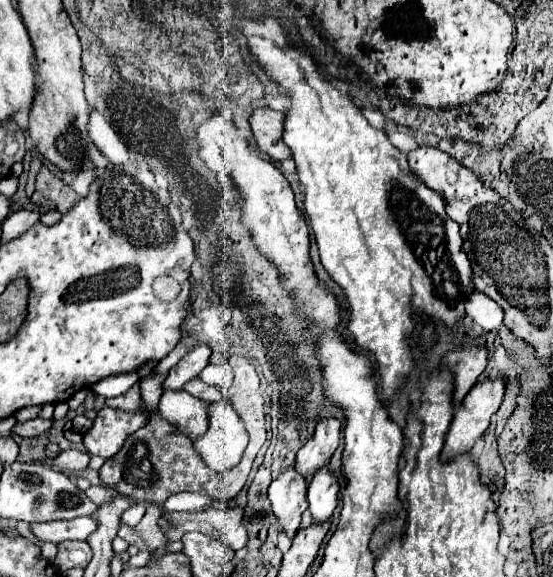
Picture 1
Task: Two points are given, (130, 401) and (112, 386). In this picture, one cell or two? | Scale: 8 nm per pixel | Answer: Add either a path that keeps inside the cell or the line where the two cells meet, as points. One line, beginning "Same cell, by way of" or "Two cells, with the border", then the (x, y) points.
Two cells, with the border (106, 398), (121, 396), (125, 394), (128, 391), (128, 389), (130, 389), (130, 387), (133, 387), (136, 383), (140, 383)

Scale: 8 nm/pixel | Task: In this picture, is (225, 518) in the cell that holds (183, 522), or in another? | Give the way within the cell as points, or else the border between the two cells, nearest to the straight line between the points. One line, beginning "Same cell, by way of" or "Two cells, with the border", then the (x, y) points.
Same cell, by way of (193, 517)

